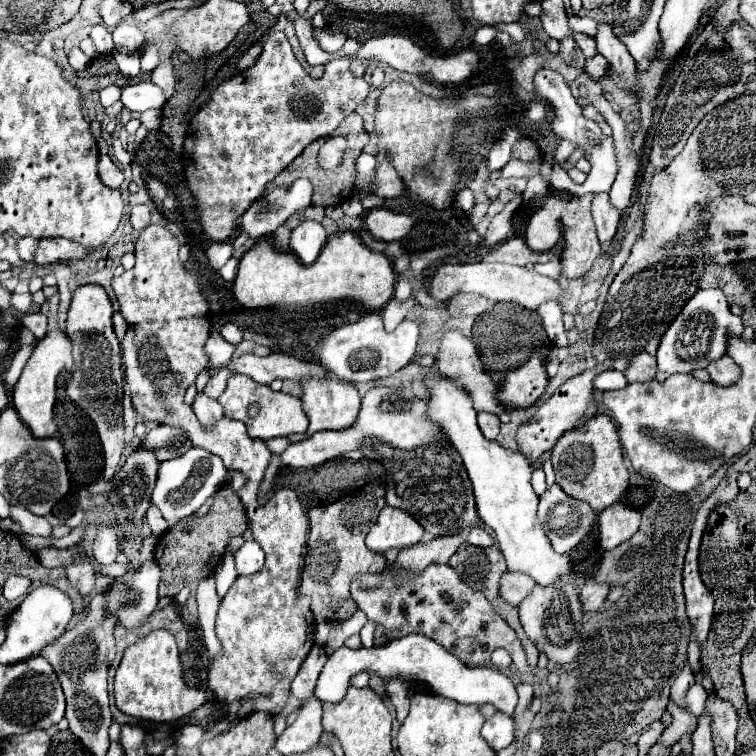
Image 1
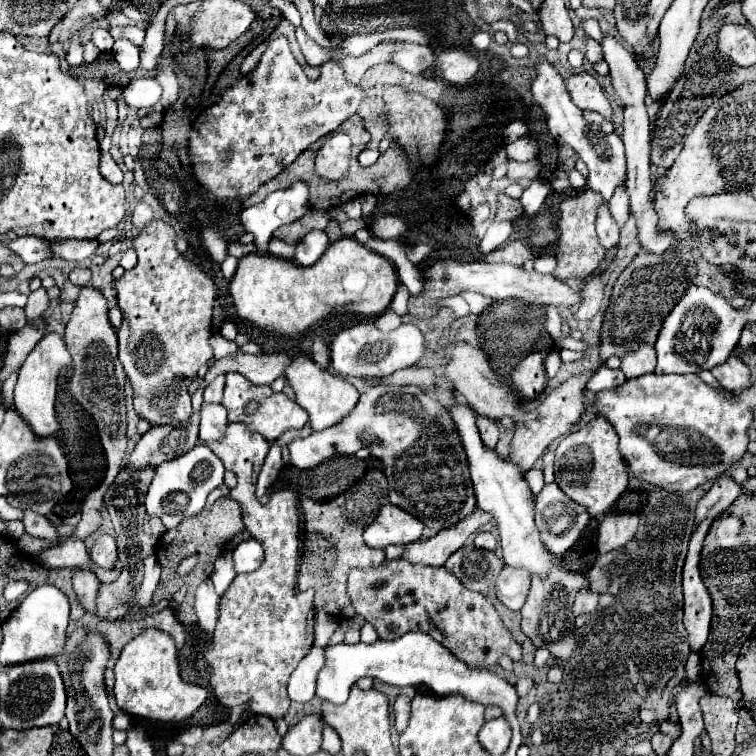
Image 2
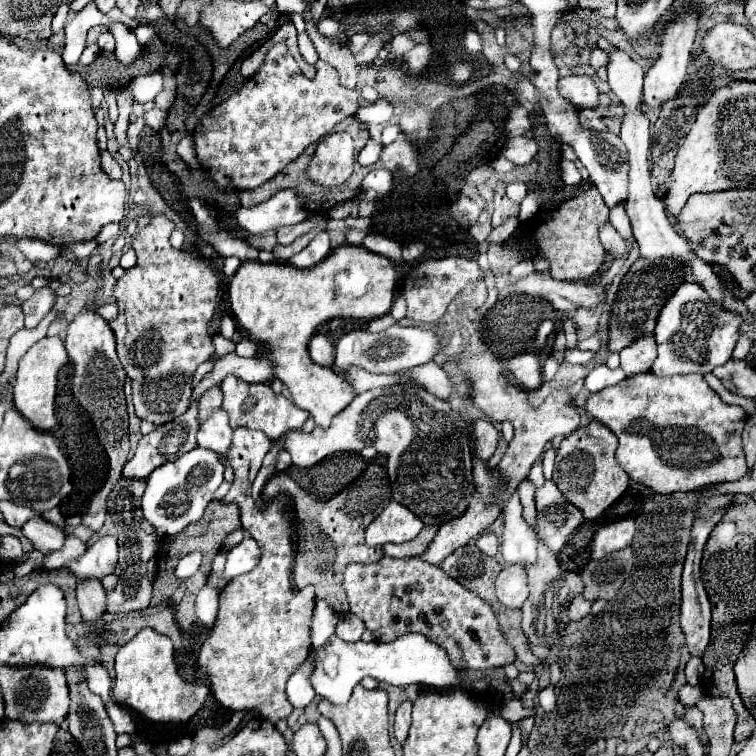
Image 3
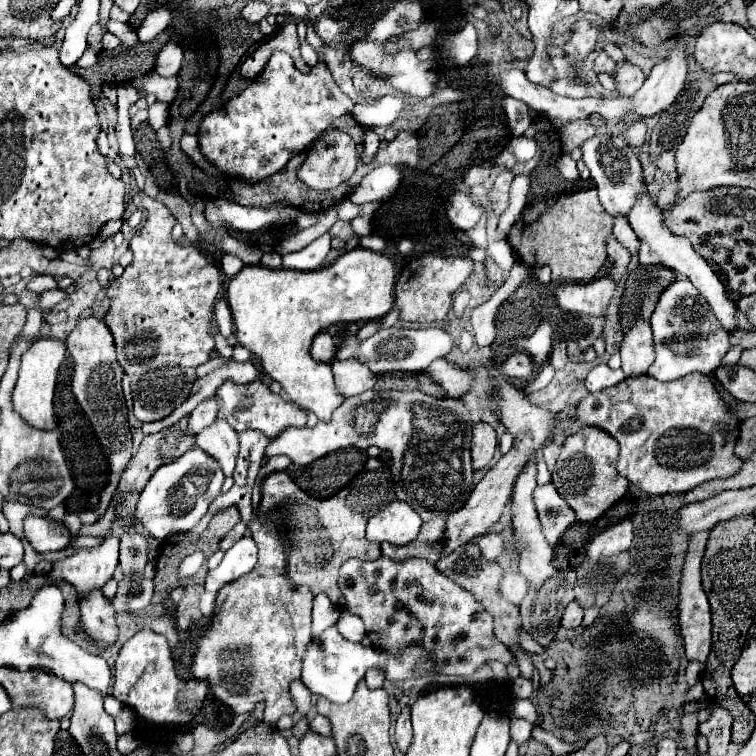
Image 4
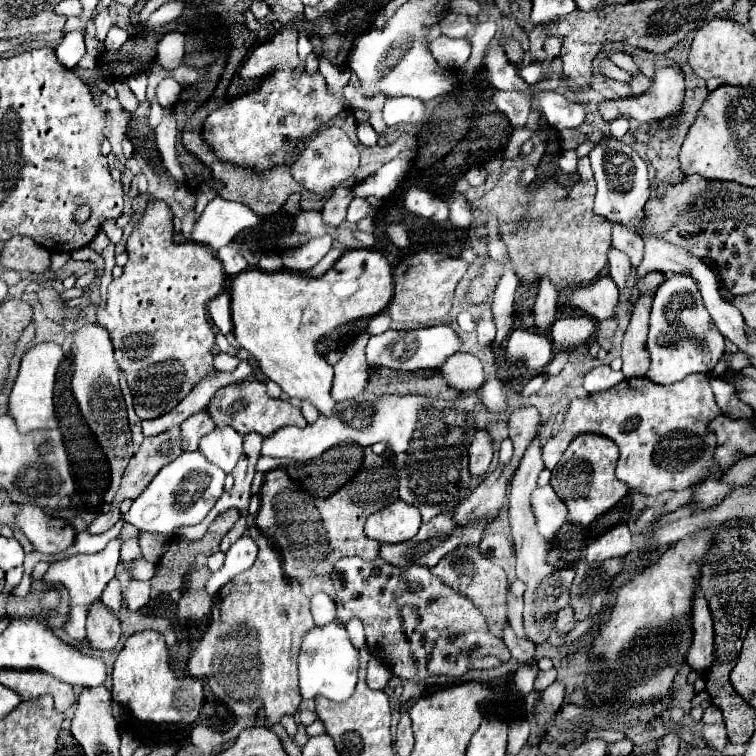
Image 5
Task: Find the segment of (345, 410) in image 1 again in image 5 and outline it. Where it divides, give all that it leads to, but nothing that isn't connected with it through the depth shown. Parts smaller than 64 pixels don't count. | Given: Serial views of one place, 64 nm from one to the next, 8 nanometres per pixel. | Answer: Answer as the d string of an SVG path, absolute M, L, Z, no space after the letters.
M346 250L336 264L318 278L290 270L264 272L258 268L234 276L230 286L234 336L260 364L260 370L290 398L310 402L320 414L332 416L336 400L330 394L332 366L318 354L316 342L340 324L372 318L390 306L394 292L392 266L376 250Z

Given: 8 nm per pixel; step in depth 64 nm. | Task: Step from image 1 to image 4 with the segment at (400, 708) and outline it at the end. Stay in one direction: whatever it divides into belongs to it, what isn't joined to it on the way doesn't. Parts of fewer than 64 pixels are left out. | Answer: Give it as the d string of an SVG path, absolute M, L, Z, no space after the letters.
M404 708L404 710L398 714L394 728L396 728L396 734L394 734L394 738L396 738L396 744L398 744L398 748L400 748L402 752L406 752L406 750L408 750L408 746L410 746L410 740L412 740L410 708Z

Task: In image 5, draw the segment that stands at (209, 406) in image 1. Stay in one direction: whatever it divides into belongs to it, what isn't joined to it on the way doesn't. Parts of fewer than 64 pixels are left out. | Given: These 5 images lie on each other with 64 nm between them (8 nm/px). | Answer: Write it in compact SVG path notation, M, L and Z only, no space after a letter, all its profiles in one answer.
M214 428L210 434L200 438L198 448L212 464L220 466L226 474L230 474L242 454L242 436L230 428Z

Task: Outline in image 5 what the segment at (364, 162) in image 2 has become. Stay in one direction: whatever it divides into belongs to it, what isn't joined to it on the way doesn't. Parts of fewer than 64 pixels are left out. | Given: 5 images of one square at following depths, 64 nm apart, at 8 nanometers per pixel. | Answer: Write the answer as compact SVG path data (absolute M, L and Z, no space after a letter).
M360 122L358 124L358 140L360 140L360 144L371 147L378 144L379 136L374 132L372 126L368 126L366 122Z

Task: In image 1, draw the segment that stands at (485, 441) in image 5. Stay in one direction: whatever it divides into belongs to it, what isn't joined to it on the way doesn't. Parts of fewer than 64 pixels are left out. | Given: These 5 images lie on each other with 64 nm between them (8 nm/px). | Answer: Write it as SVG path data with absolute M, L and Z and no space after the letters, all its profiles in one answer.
M478 412L478 426L488 440L496 440L500 430L500 418L490 412Z

